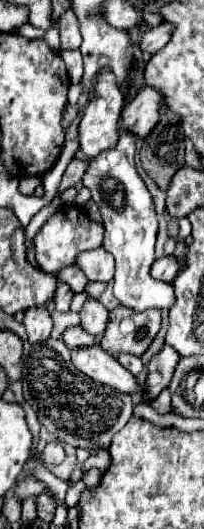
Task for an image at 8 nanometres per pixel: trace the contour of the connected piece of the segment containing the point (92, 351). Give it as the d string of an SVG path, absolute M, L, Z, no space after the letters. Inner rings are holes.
M84 346L72 350L72 364L90 376L96 382L108 384L120 392L134 394L136 392L136 378L124 370L106 350L100 346Z

